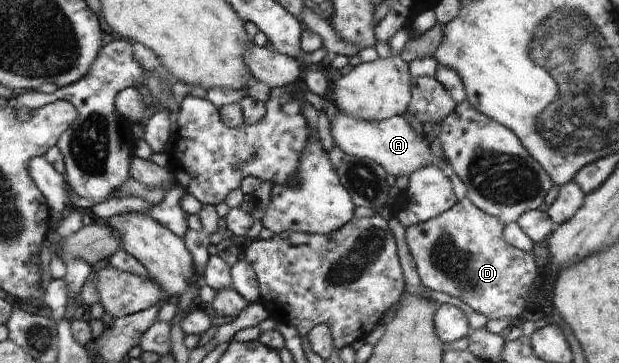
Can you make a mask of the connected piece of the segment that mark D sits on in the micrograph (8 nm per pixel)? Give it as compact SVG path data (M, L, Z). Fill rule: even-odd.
M463 200L446 212L423 223L409 226L405 231L406 242L415 262L421 283L430 290L437 290L460 298L472 310L483 314L487 319L516 320L527 306L526 298L536 282L538 270L532 252L524 252L509 245L503 237L504 225L499 218L486 214L470 200Z

